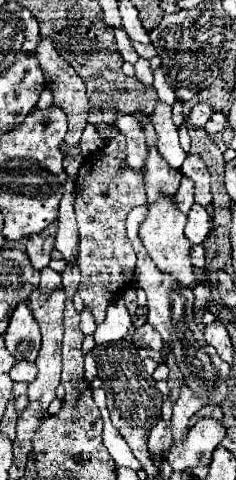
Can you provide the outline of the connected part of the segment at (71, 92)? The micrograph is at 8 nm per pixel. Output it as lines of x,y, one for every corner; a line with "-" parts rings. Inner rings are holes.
41,38
39,46
37,46
37,60
43,68
43,76
45,76
45,86
51,90
53,94
53,106
61,108
67,116
67,122
69,122
69,128
67,128
67,134
65,134
65,144
69,146
75,146
79,144
81,140
81,132
83,128
87,126
87,112
89,112
89,100
87,100
87,94
85,94
85,84
83,80
75,74
73,66
67,64
59,54
57,50
53,48
53,44
45,38

